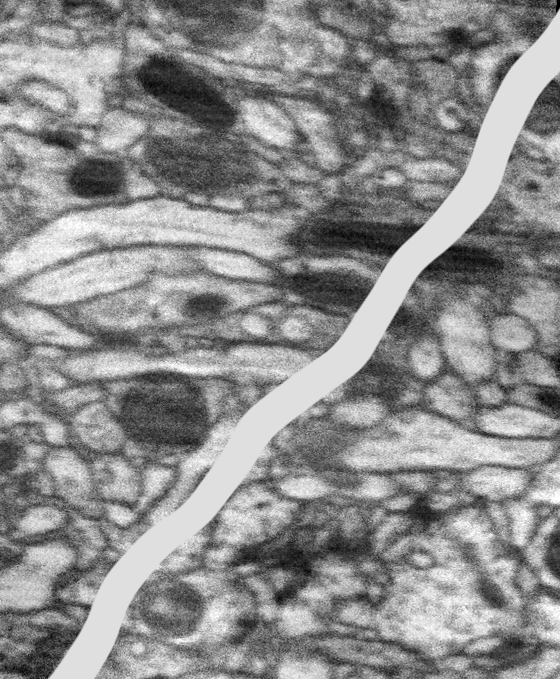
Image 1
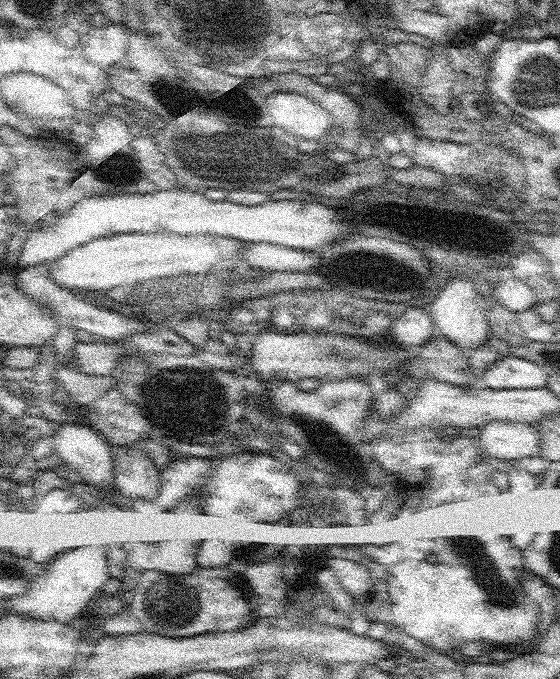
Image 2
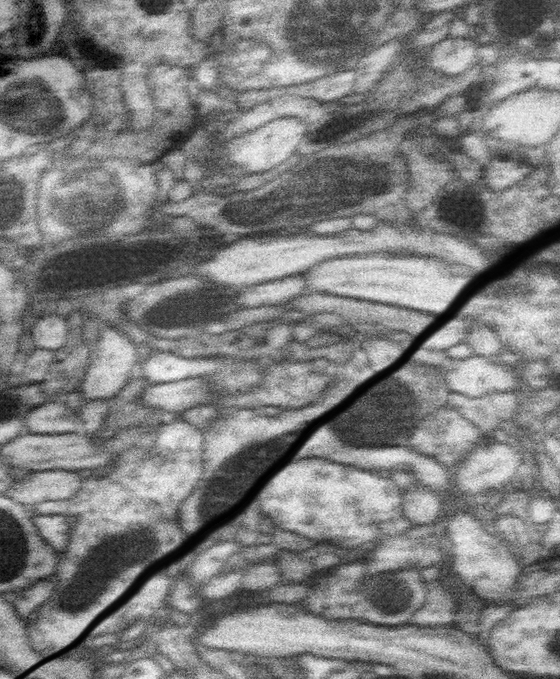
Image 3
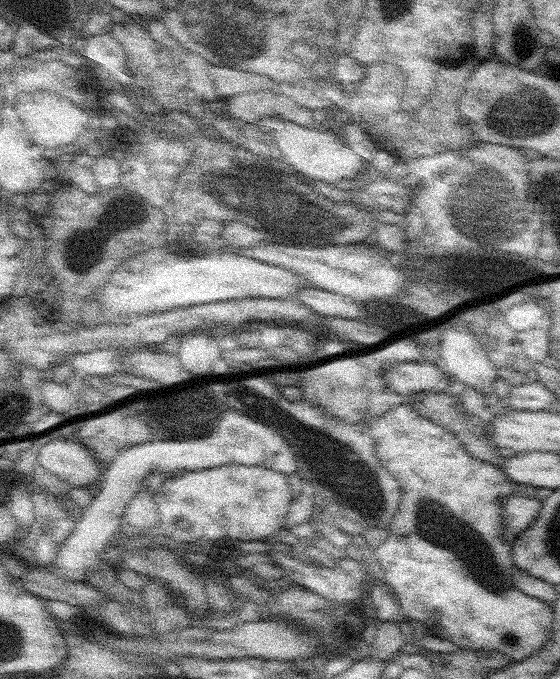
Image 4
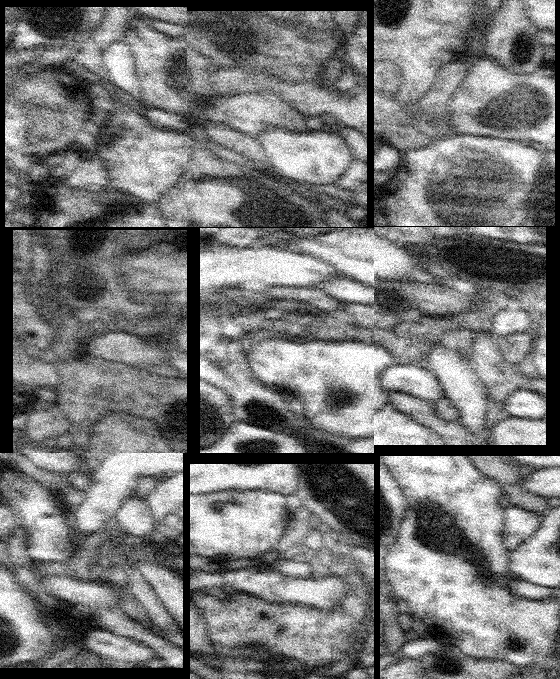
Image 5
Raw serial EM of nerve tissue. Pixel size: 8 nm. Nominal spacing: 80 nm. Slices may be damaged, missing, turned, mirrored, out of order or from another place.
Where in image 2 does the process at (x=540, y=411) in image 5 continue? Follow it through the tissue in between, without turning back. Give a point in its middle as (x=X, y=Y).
(x=510, y=373)

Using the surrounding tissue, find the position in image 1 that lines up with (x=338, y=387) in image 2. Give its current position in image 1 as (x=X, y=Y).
(x=343, y=415)

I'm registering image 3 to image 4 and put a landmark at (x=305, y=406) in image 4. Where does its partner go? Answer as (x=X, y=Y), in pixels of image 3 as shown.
(x=266, y=424)

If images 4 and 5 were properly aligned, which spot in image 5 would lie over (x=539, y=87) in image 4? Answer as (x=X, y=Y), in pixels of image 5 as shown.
(x=538, y=79)

